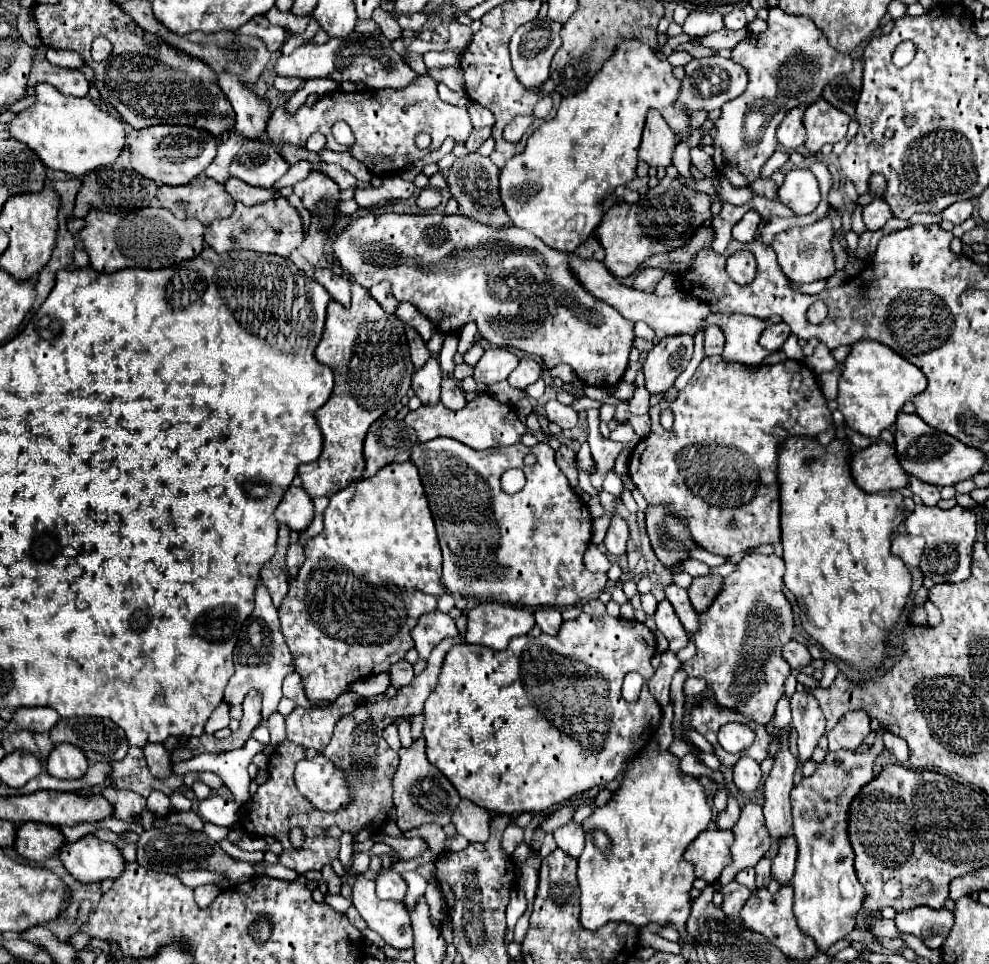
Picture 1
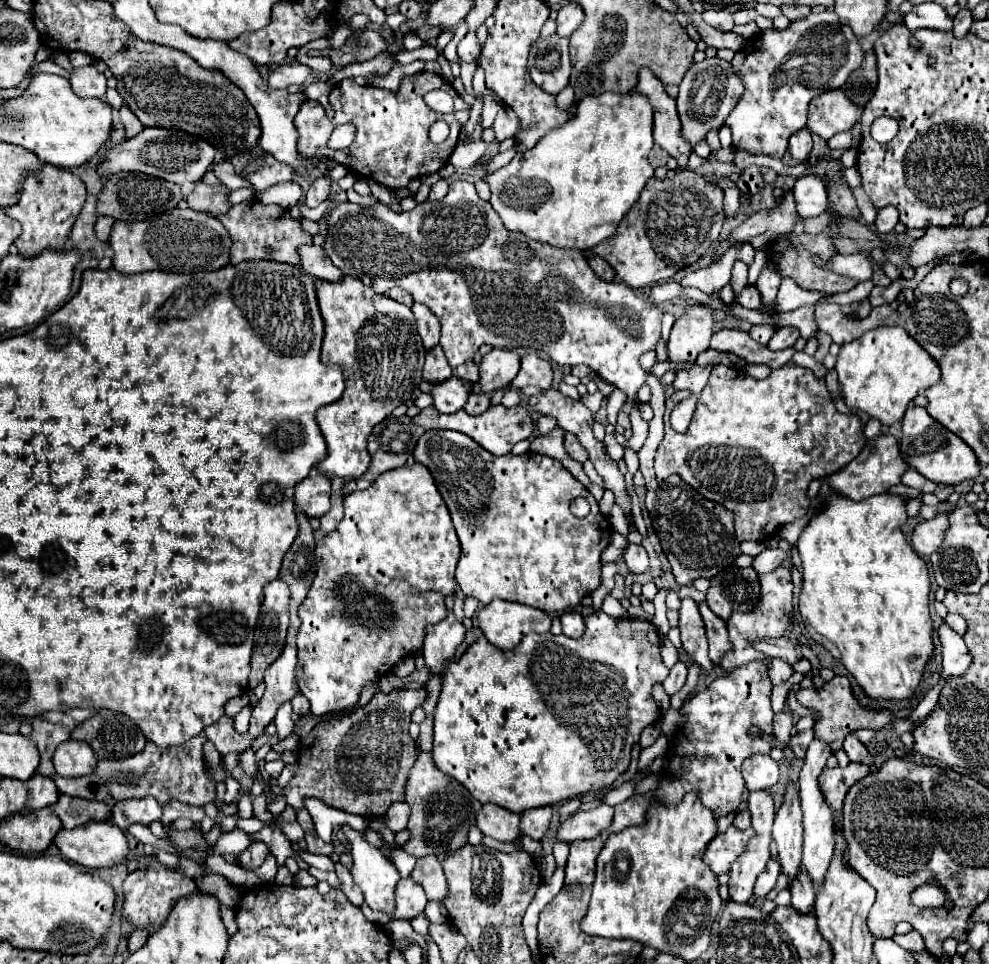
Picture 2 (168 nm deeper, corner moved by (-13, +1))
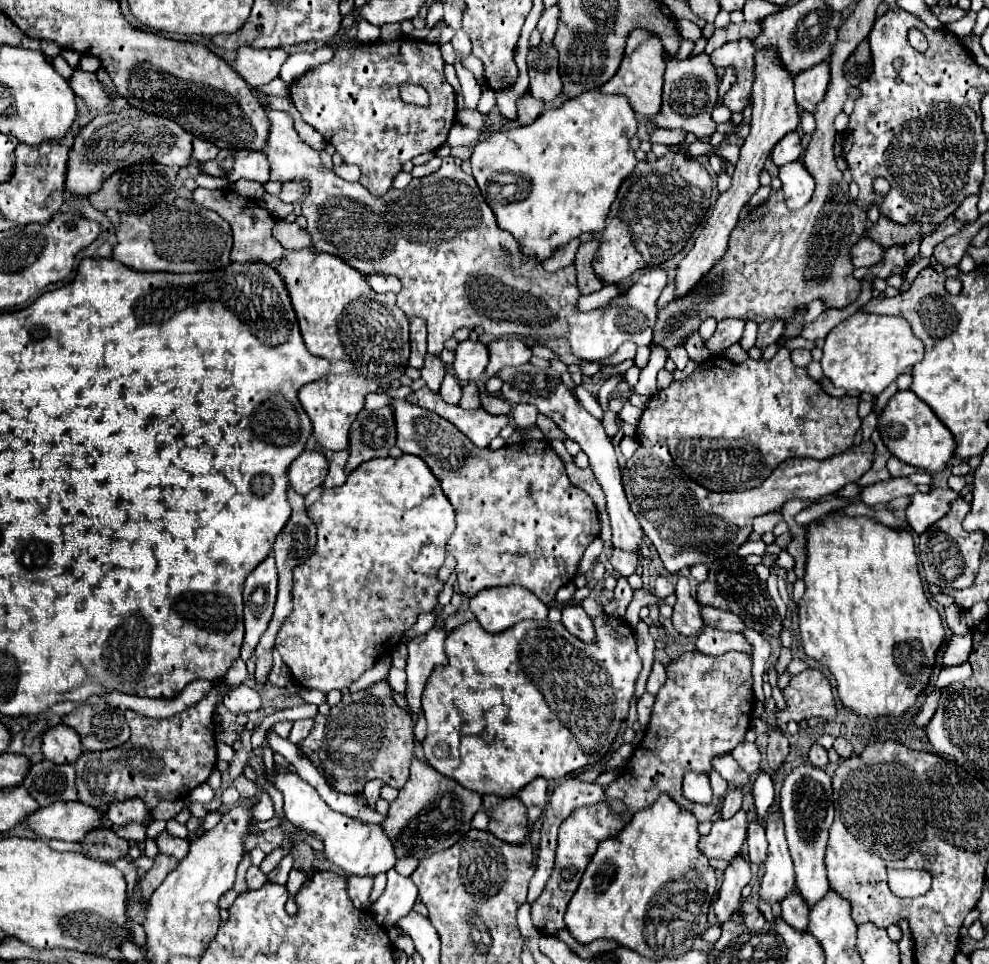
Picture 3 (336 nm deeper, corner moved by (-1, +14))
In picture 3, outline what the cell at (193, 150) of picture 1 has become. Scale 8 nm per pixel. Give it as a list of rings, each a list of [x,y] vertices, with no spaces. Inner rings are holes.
[[[137,109],[123,111],[125,117],[119,119],[113,113],[97,115],[85,129],[75,137],[73,149],[69,151],[67,167],[67,189],[73,195],[89,195],[101,187],[101,183],[115,173],[115,169],[127,167],[131,163],[159,163],[167,167],[187,167],[193,151],[193,135],[179,127],[175,121],[149,115]]]

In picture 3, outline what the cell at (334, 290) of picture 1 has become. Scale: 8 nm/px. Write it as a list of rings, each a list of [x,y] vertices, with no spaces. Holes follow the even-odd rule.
[[[279,221],[279,225],[275,225],[275,239],[287,251],[301,251],[311,247],[311,235],[305,229],[301,229],[297,223]]]

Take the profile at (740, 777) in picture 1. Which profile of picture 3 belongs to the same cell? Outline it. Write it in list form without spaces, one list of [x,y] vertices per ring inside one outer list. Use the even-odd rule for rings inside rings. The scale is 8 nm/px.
[[[739,743],[733,751],[731,751],[731,755],[733,755],[733,759],[749,773],[749,775],[753,775],[753,773],[757,773],[759,771],[759,765],[761,765],[761,753],[759,753],[759,749],[757,749],[757,745],[755,743]]]

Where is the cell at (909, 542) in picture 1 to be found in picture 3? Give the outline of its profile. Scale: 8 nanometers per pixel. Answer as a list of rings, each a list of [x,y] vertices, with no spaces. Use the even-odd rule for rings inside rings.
[[[933,487],[929,493],[915,493],[911,497],[911,503],[907,507],[907,523],[909,527],[921,535],[925,533],[933,523],[937,523],[949,509],[949,503],[957,499],[959,493],[953,489],[937,489]]]

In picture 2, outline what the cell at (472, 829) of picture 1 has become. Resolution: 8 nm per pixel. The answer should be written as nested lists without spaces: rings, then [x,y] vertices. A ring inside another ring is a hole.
[[[483,804],[477,814],[477,826],[485,836],[491,836],[499,842],[515,842],[521,836],[519,830],[521,814],[503,810],[495,804]]]

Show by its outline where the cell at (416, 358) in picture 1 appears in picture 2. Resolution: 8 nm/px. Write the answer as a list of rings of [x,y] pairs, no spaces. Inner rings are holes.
[[[441,346],[429,350],[427,356],[425,356],[423,380],[425,380],[425,382],[431,382],[431,384],[439,384],[439,382],[445,382],[445,380],[451,378],[451,376],[453,376],[453,370],[451,370],[451,366],[447,364]]]

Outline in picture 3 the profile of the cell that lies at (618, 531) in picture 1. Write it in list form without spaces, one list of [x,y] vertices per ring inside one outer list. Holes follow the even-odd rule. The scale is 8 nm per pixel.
[[[613,549],[611,565],[613,565],[613,569],[619,571],[623,577],[629,577],[629,575],[633,575],[635,569],[637,569],[637,553],[623,551],[623,549]]]

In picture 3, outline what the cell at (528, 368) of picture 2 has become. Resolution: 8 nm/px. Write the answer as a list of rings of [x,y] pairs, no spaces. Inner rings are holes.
[[[497,339],[489,343],[491,361],[487,365],[489,377],[495,377],[503,367],[519,367],[533,357],[531,347],[519,339]]]

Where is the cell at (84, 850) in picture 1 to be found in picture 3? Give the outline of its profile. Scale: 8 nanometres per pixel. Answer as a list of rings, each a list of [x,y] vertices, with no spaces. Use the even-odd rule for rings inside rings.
[[[81,801],[69,805],[49,805],[39,809],[27,817],[27,827],[33,829],[43,839],[59,839],[59,841],[83,841],[83,837],[99,829],[103,821],[103,813],[91,805]]]

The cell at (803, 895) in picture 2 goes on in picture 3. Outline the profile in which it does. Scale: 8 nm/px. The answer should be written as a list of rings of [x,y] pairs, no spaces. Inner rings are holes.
[[[797,891],[787,893],[787,897],[781,901],[781,917],[795,929],[805,931],[807,929],[807,905],[803,897]]]

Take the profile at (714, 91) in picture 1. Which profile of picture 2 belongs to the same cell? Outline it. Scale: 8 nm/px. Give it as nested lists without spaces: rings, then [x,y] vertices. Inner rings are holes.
[[[705,58],[697,62],[679,84],[677,94],[677,110],[681,118],[681,138],[695,148],[701,140],[705,140],[707,132],[719,130],[725,124],[725,118],[735,108],[743,94],[743,82],[731,72],[731,64],[719,58]]]

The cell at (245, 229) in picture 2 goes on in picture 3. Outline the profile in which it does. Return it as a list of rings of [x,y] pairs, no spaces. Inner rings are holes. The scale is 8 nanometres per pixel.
[[[197,187],[193,191],[193,201],[213,209],[215,213],[219,213],[233,231],[233,249],[231,249],[231,261],[239,261],[239,263],[247,263],[247,261],[267,261],[271,265],[279,263],[285,257],[285,249],[279,245],[279,241],[273,237],[273,227],[279,221],[277,217],[273,217],[267,209],[261,207],[259,201],[247,199],[231,189],[227,191],[209,191],[209,189],[201,189]]]

